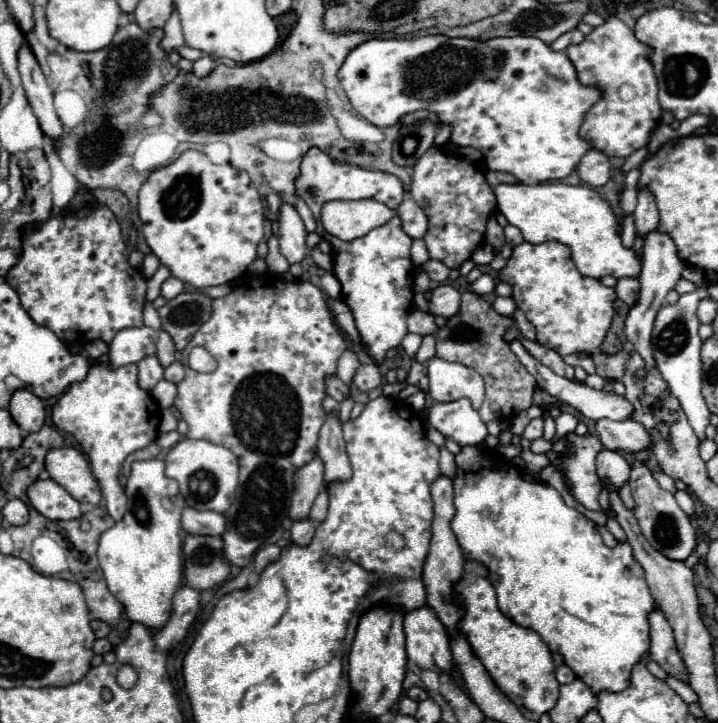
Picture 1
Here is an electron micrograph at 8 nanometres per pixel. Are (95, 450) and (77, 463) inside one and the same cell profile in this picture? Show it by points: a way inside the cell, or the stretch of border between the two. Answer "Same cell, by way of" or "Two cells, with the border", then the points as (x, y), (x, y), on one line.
Two cells, with the border (76, 445), (81, 448), (89, 460), (91, 469), (102, 491), (103, 503)

